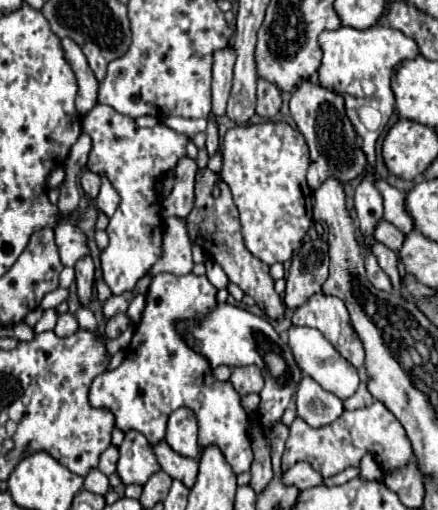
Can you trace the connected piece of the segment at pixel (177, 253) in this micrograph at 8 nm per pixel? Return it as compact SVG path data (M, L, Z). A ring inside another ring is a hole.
M180 217L164 219L164 255L150 269L150 273L172 273L172 275L188 275L194 267L192 261L192 241L188 237L186 223Z

